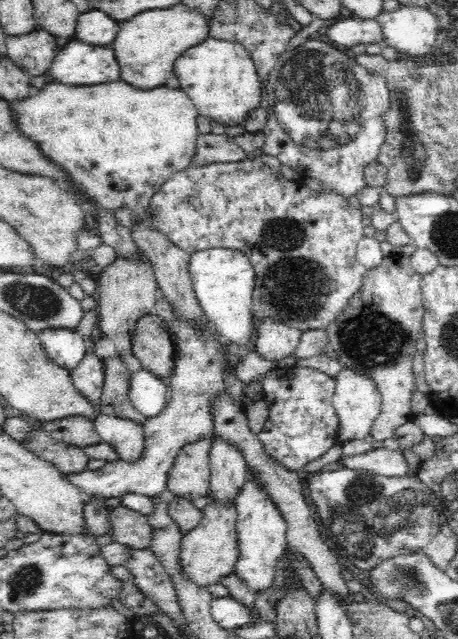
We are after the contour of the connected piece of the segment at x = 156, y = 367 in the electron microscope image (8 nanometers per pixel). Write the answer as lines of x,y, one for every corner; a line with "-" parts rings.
154,312
140,318
131,338
131,343
133,355
141,362
143,369
164,380
174,371
175,345
173,344
172,336
168,334
166,326
159,321

